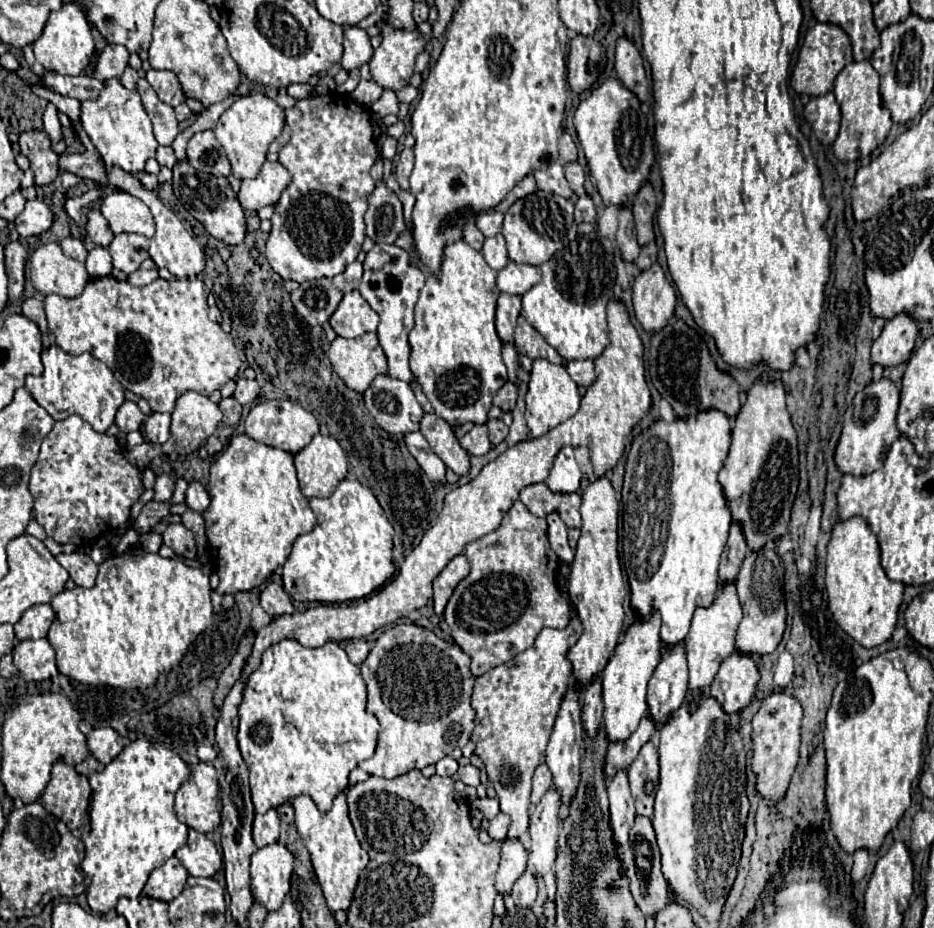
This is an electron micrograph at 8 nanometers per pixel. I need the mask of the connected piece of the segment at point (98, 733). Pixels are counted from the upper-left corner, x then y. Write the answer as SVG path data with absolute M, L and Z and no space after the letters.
M100 727L88 735L88 749L100 763L108 765L124 749L124 739L112 727Z

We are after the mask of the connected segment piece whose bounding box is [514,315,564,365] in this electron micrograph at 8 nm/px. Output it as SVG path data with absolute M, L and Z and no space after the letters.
M520 315L516 333L514 333L514 347L520 355L528 355L530 359L548 359L550 363L564 365L562 355L546 343L546 339Z

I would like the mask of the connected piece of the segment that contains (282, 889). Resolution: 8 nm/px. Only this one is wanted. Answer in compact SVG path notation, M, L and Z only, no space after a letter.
M272 843L252 855L252 893L268 911L278 909L290 891L294 857L282 843Z

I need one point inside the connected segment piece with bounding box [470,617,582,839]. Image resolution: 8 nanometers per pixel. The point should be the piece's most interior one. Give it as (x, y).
(516, 703)

